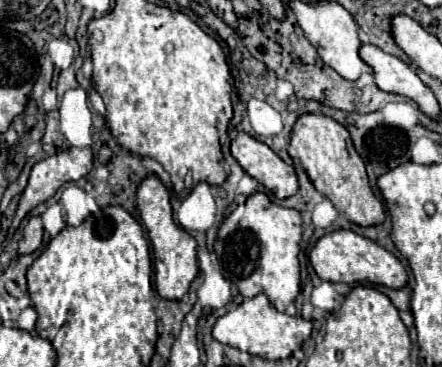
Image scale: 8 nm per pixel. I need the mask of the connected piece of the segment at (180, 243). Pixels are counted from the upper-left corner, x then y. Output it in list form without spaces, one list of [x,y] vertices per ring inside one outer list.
[[[148,175],[138,185],[136,207],[138,207],[138,213],[140,213],[146,229],[148,229],[148,237],[150,237],[150,243],[152,243],[156,291],[164,299],[180,299],[188,291],[192,279],[198,275],[196,241],[194,241],[192,235],[188,235],[184,229],[180,229],[174,223],[168,189],[162,185],[162,181],[156,175]]]

